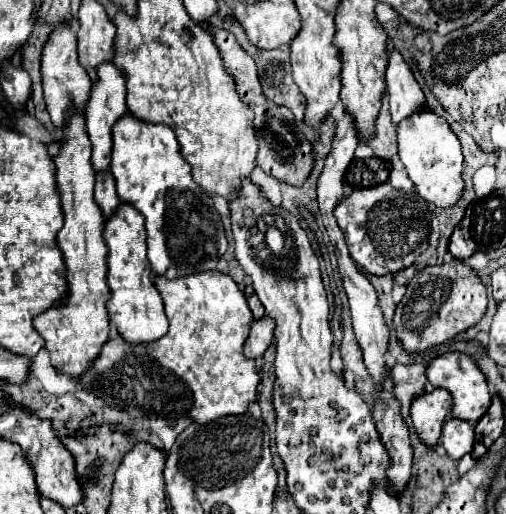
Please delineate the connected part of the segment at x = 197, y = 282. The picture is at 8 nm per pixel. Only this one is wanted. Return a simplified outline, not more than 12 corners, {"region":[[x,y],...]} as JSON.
{"region":[[219,271],[155,279],[169,335],[79,379],[131,417],[245,415],[253,315]]}

